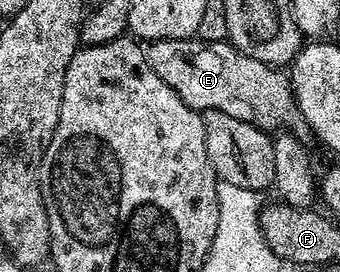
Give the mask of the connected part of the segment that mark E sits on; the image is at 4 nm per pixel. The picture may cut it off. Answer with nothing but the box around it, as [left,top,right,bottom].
[145,40,308,138]

